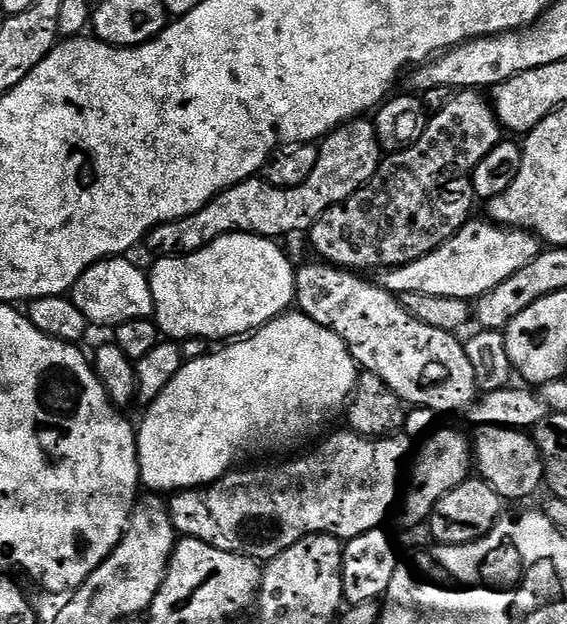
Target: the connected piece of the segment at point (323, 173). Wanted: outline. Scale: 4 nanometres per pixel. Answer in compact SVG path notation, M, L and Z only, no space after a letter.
M365 116L354 118L351 122L342 122L337 129L320 139L319 145L319 164L315 164L315 172L311 172L303 184L281 190L260 176L235 184L216 194L208 204L199 208L199 212L154 227L147 235L150 252L153 256L175 258L193 254L223 234L248 232L258 234L260 238L281 240L284 234L308 231L313 221L327 212L327 208L347 200L368 184L383 157L372 121Z

